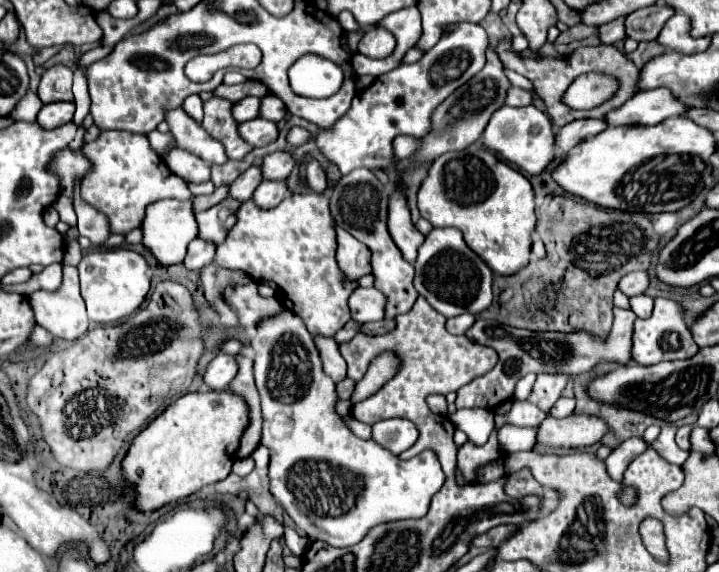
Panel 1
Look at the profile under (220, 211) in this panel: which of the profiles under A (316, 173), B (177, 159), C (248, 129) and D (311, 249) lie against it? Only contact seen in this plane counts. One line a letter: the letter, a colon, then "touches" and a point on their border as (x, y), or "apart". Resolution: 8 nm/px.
A: apart
B: apart
C: apart
D: touches (232, 226)

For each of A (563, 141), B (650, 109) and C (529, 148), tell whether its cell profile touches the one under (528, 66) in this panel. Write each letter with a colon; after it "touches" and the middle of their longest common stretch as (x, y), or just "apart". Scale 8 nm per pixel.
A: touches (579, 119)
B: touches (621, 105)
C: touches (550, 120)

